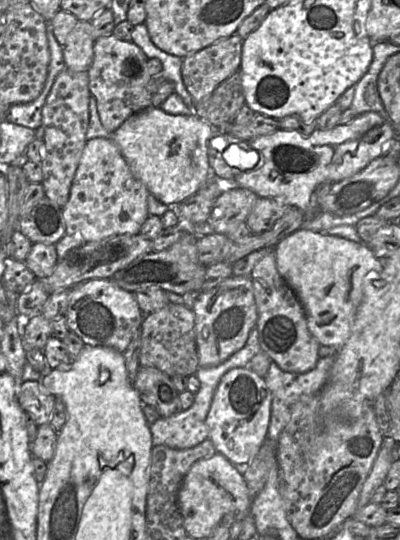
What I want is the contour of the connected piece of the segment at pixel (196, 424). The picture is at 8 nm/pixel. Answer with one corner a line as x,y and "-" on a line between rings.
254,327
248,336
247,342
242,349
231,355
223,363
214,367
199,367
196,376
200,381
200,388
195,393
194,403
190,408
181,410
169,417
159,418
149,424
153,446
165,445
172,449
189,449
209,438
209,429
206,425
206,417
209,412
214,392
222,376
233,368
248,367
250,360
261,352
259,331

